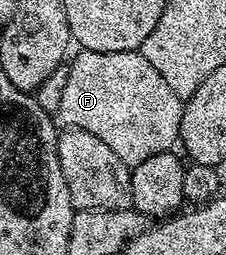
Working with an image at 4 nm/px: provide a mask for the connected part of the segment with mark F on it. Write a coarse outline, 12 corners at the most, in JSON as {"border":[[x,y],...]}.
{"border":[[79,50],[54,112],[129,167],[179,142],[183,98],[139,50]]}

